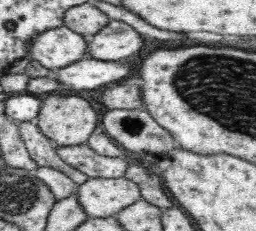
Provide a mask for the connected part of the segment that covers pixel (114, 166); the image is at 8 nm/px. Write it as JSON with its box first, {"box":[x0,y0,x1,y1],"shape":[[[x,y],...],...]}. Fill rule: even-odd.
{"box":[55,143,129,178],"shape":[[[87,143],[81,145],[55,145],[56,154],[67,164],[91,178],[126,177],[129,162],[121,157],[107,157],[93,151]]]}

